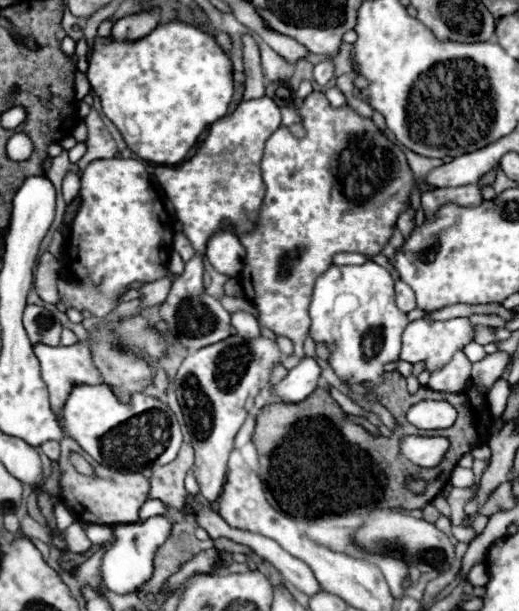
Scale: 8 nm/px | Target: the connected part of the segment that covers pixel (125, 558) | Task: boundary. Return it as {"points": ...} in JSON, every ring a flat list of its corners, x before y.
{"points":[[150,517,144,523,134,523,134,525,116,525,112,527,116,541,106,549,100,565,100,575,102,575,102,585,108,591,114,591,118,595,128,595,134,591,140,591,140,587,150,581,154,573,154,555,158,547,166,541,166,537,172,531,172,523,168,517]]}

